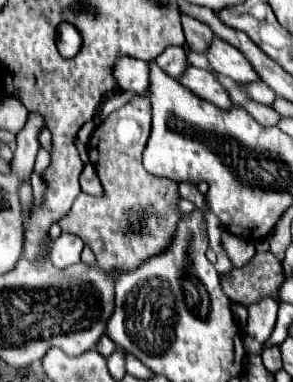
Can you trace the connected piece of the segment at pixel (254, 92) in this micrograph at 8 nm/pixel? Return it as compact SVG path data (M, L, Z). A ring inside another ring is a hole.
M251 83L251 85L245 85L245 89L247 89L247 93L249 93L249 97L253 99L253 101L257 101L257 103L263 103L263 105L269 105L269 101L275 101L277 99L277 95L265 85L265 83Z

